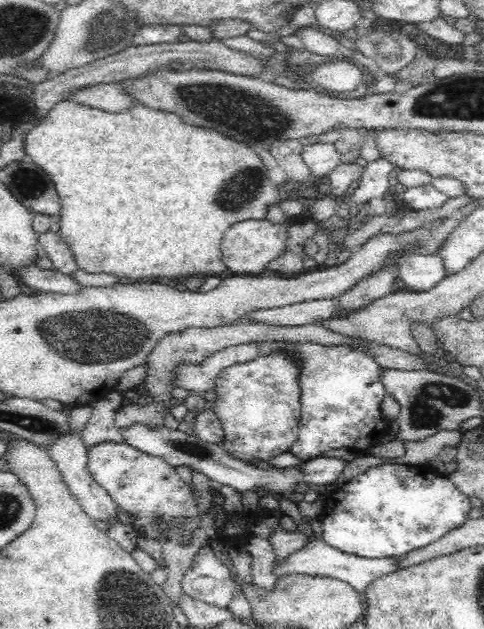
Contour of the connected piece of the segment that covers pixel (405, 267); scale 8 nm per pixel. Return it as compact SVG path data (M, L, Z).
M411 252L400 264L396 276L414 292L428 292L444 277L443 263L435 254Z

